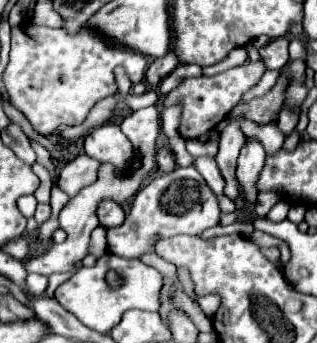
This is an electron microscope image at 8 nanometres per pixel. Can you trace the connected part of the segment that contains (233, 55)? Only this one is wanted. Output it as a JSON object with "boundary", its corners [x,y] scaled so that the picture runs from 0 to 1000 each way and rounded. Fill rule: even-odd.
{"boundary":[[[776,134],[738,140],[722,152],[710,172],[672,187],[672,192],[647,192],[640,216],[691,216],[741,192],[757,192],[782,175],[782,152]]]}

